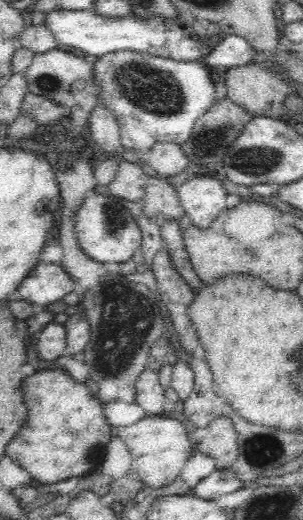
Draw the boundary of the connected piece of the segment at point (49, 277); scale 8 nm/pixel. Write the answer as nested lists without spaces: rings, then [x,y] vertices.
[[[39,261],[29,272],[29,275],[23,278],[21,285],[17,287],[17,293],[19,293],[19,299],[31,302],[37,308],[40,308],[46,307],[49,303],[55,303],[55,301],[61,300],[64,295],[74,291],[74,286],[75,282],[73,282],[73,278],[65,272],[59,263]]]

